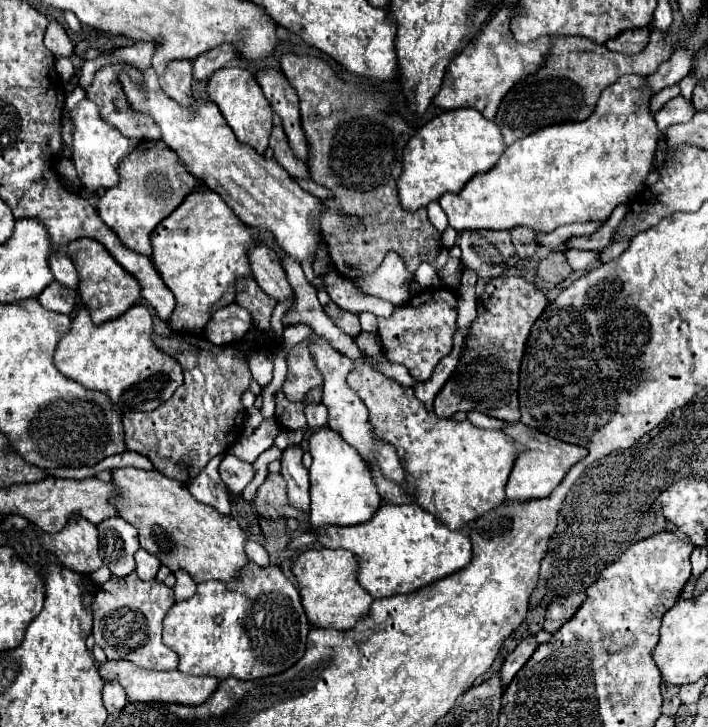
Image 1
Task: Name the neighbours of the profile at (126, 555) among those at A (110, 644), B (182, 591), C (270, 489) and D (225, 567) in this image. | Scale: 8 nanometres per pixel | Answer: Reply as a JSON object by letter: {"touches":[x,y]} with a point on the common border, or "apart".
{"A":{"touches":[123,576]},"B":"apart","C":"apart","D":{"touches":[132,526]}}

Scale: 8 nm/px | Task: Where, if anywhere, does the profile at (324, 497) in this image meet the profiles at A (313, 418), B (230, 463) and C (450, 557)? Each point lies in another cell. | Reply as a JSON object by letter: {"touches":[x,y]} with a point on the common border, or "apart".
{"A":{"touches":[319,428]},"B":"apart","C":{"touches":[350,525]}}

